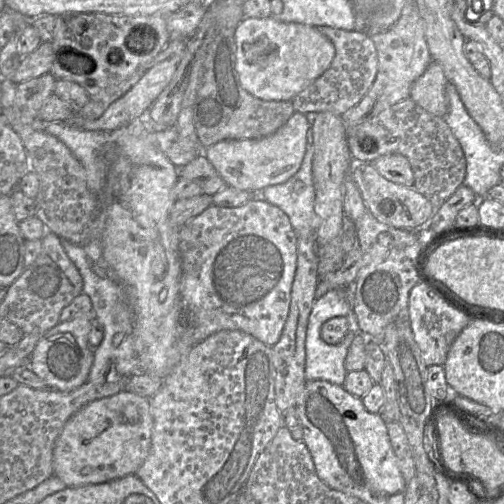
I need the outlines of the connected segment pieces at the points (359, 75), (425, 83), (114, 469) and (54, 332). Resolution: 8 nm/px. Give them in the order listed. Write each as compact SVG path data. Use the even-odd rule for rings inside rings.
M315 26L334 45L335 56L329 67L291 101L296 112L332 112L342 115L358 104L372 86L378 71L377 51L372 38L363 30L346 31Z
M432 61L426 71L414 82L409 98L430 114L445 117L449 108L447 83L448 80L440 64Z
M122 390L95 399L69 418L56 438L52 456L53 475L67 487L78 487L135 474L150 450L152 429L148 398Z
M90 313L78 315L67 321L59 321L47 330L36 343L29 357L30 369L40 377L49 388L59 391L70 391L88 379L93 363L93 350L88 342L90 331Z

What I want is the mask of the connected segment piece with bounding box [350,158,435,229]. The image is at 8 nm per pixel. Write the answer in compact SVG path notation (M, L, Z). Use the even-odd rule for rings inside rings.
M352 158L350 173L372 215L384 224L397 229L414 229L430 220L434 214L434 207L422 194L414 188L407 188L385 179L372 163L356 163L353 166Z

